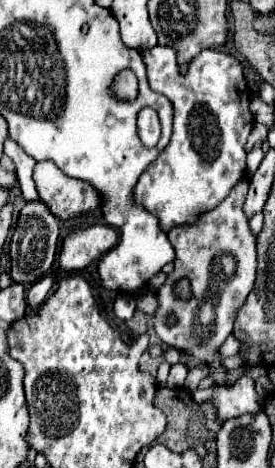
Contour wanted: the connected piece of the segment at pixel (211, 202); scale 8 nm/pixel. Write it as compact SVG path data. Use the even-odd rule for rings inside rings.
M157 45L151 51L143 51L141 55L147 65L149 87L157 93L163 93L173 103L175 119L173 119L173 135L169 145L155 159L155 163L151 163L139 177L133 189L133 201L143 209L147 209L149 213L153 213L163 231L169 231L171 227L193 223L199 213L217 207L229 195L237 179L245 177L245 169L247 169L245 143L253 129L255 119L249 111L251 95L243 75L243 63L233 55L213 51L213 49L203 49L193 61L189 61L185 75L179 69L177 51L173 47Z

